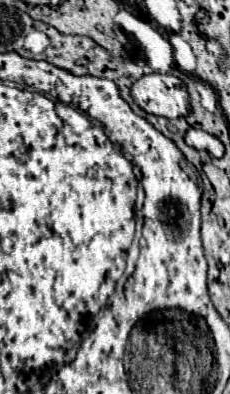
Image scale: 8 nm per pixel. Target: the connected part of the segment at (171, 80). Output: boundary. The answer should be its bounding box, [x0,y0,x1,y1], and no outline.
[131,74,189,118]

